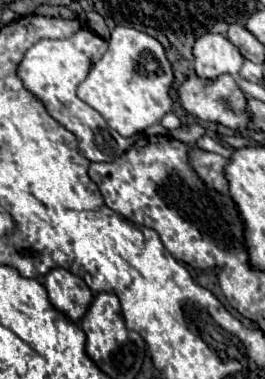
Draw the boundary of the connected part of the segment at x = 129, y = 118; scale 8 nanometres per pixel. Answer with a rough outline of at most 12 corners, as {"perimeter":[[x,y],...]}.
{"perimeter":[[118,25],[78,97],[132,137],[172,111],[164,47]]}

